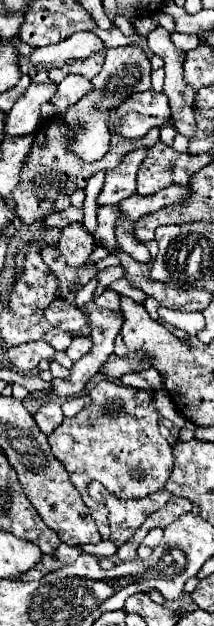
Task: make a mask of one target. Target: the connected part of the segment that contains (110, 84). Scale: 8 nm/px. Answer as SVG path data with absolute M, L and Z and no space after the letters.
M130 44L130 46L122 46L122 48L108 48L102 70L92 80L92 86L94 86L92 94L84 96L76 106L70 106L62 114L60 114L60 110L56 110L56 106L52 106L48 102L42 106L42 116L66 120L72 130L70 150L76 156L80 156L84 162L100 160L108 152L108 144L110 144L108 126L104 126L104 118L108 118L108 110L112 110L112 106L118 106L120 102L124 102L124 98L128 98L128 94L148 90L150 88L150 70L152 70L150 60L138 44Z

